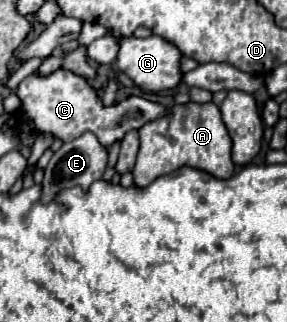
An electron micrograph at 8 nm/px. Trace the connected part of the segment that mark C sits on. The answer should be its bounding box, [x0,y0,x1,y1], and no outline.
[18,69,166,147]

